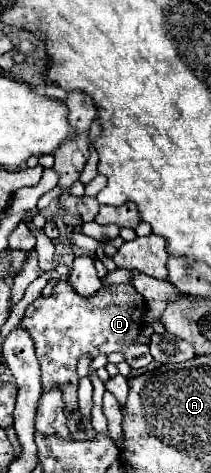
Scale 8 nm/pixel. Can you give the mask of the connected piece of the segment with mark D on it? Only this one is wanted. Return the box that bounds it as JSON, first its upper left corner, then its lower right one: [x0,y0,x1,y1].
[24,281,152,423]

